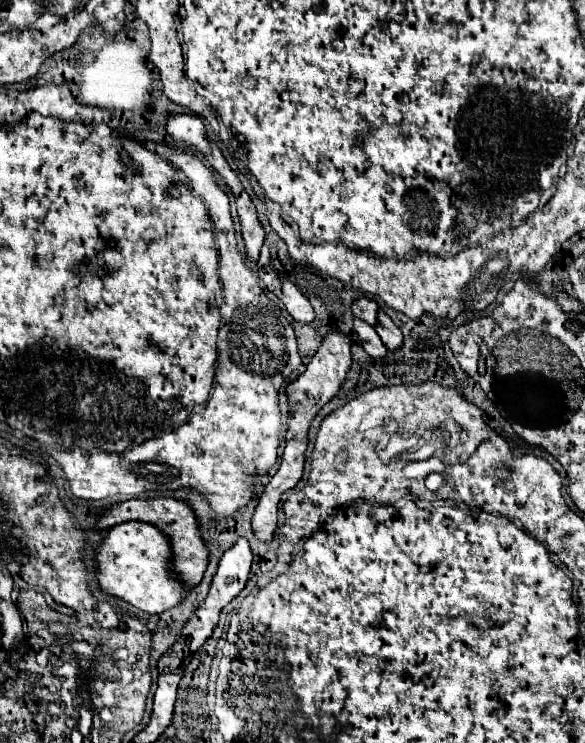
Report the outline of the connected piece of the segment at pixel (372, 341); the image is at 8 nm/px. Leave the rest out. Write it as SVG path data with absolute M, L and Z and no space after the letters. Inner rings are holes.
M355 318L355 332L359 334L359 340L361 340L361 344L369 356L373 356L373 358L385 358L387 356L387 348L381 342L381 338L377 336L373 326Z

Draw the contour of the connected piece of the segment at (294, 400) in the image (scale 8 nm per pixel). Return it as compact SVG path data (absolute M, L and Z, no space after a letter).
M329 332L317 350L317 354L311 358L307 364L305 372L301 372L293 382L287 386L287 396L289 396L289 408L291 408L291 420L289 420L289 430L287 430L287 442L285 442L285 452L279 464L279 470L271 478L271 482L265 486L261 498L257 500L257 508L253 514L253 530L259 540L269 542L273 540L275 528L277 528L277 518L279 518L279 500L281 494L295 488L297 482L301 480L303 466L305 466L305 450L307 450L307 436L309 436L309 426L315 418L315 414L339 392L343 386L347 372L351 368L351 340L339 332Z

